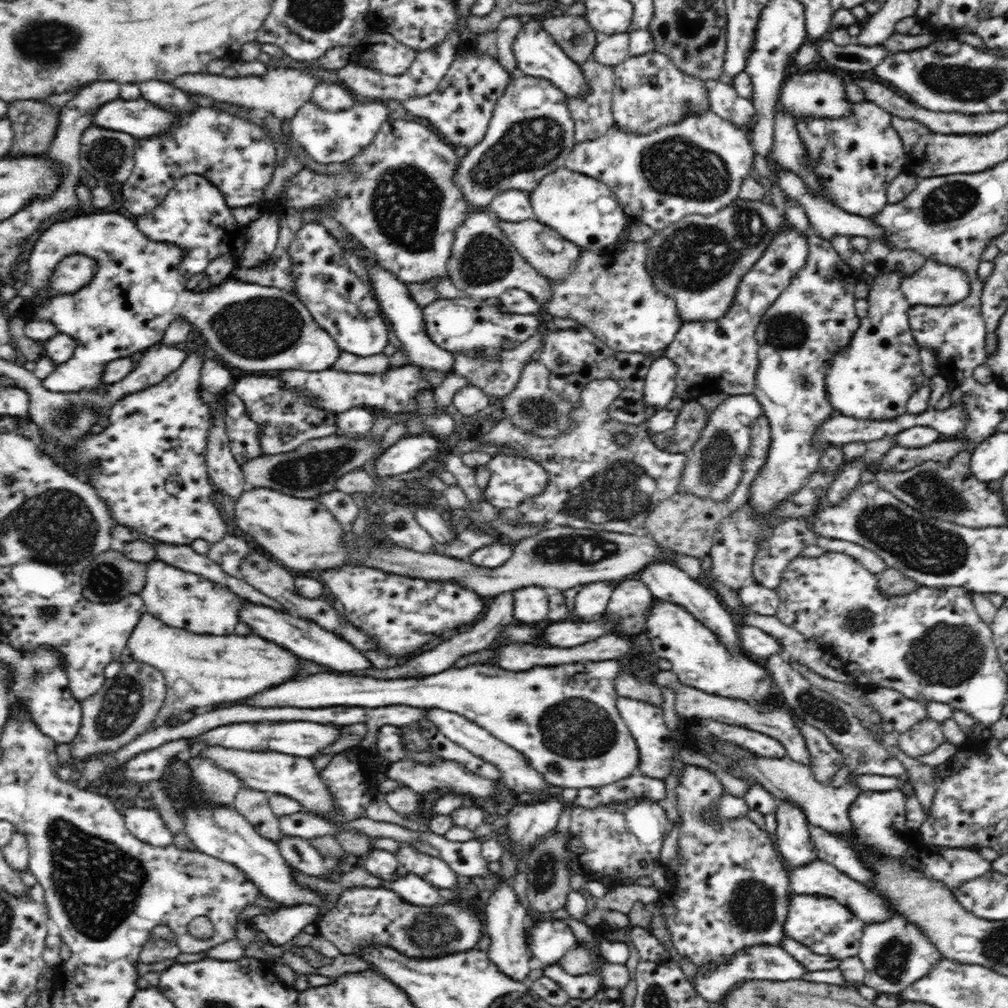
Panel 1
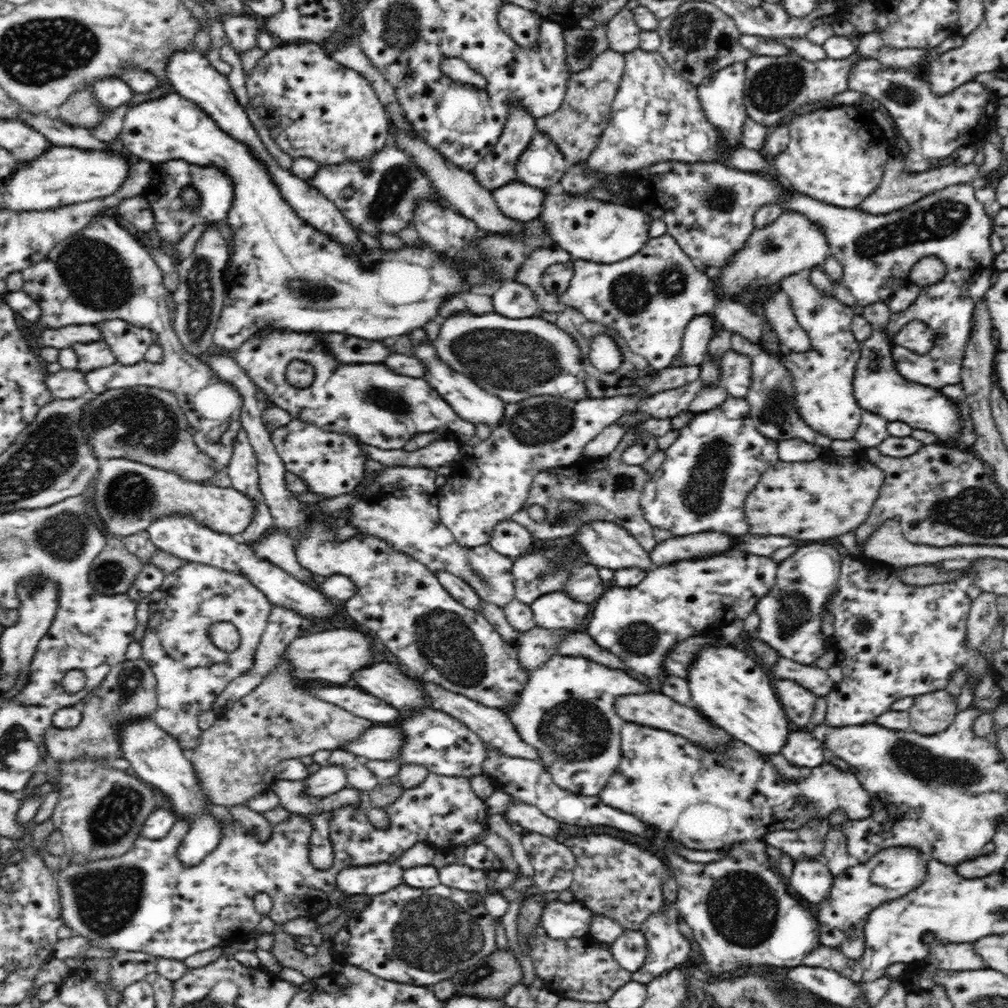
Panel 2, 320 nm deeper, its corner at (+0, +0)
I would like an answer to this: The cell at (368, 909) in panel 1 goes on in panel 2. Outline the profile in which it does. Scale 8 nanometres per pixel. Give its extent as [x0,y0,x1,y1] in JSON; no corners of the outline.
[327,883,498,987]

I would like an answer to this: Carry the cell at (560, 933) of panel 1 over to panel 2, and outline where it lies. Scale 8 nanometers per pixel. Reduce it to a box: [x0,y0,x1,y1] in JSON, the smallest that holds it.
[541,899,594,939]

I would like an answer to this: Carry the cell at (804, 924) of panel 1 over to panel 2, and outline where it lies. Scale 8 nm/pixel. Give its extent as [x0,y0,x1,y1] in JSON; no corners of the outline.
[814,846,930,947]

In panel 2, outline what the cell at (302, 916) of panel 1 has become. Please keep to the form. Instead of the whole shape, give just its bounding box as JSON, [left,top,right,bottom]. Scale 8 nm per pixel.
[337,862,404,898]

